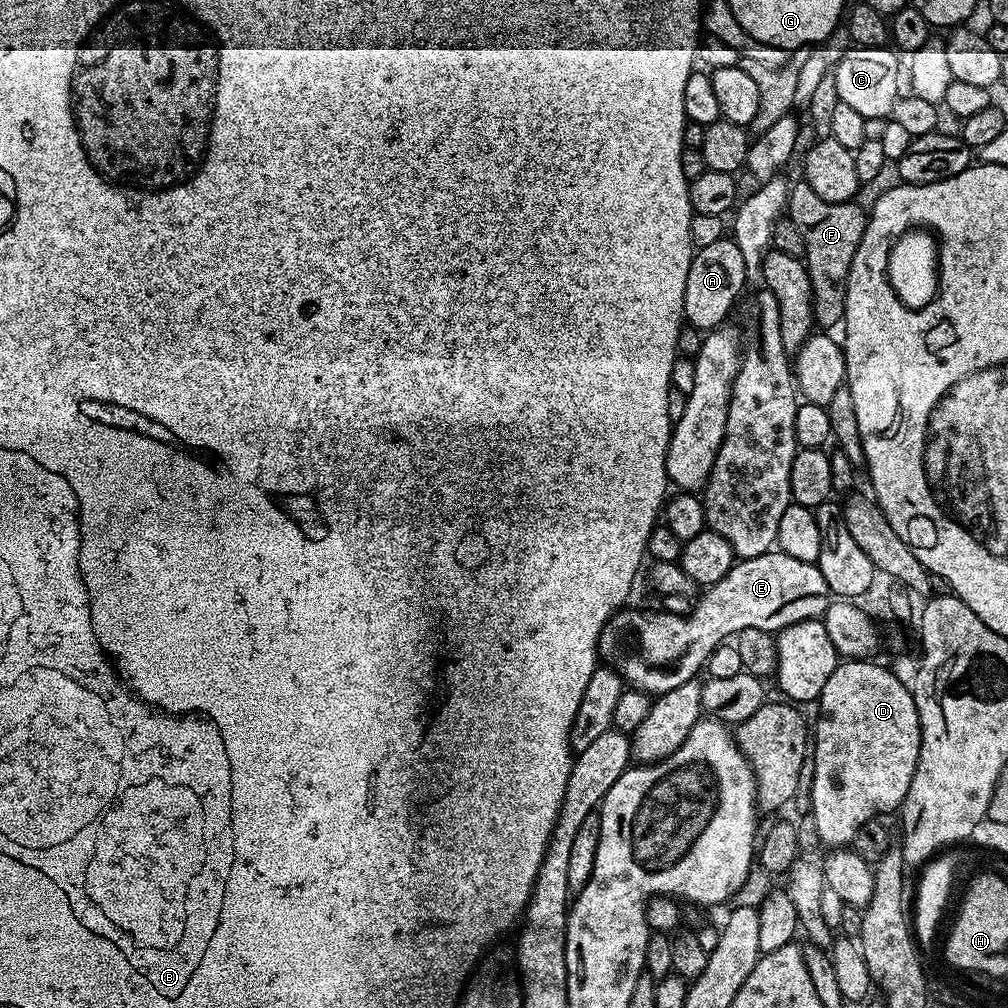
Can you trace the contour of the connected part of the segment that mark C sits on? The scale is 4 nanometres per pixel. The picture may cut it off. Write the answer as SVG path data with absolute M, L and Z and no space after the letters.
M851 47L850 51L844 52L839 57L834 68L839 101L853 107L864 119L891 118L906 130L910 138L931 134L939 127L937 126L939 107L915 96L907 98L899 96L897 81L899 66L899 55L893 49Z

